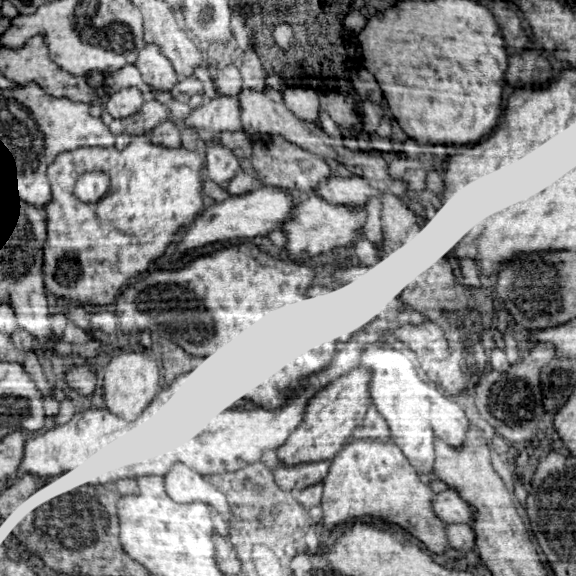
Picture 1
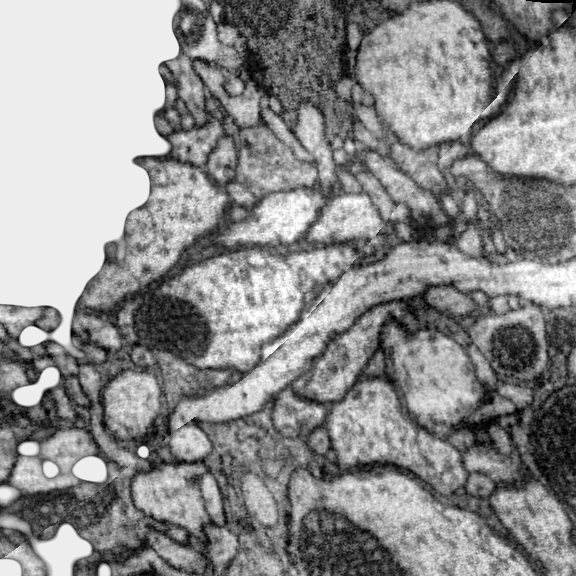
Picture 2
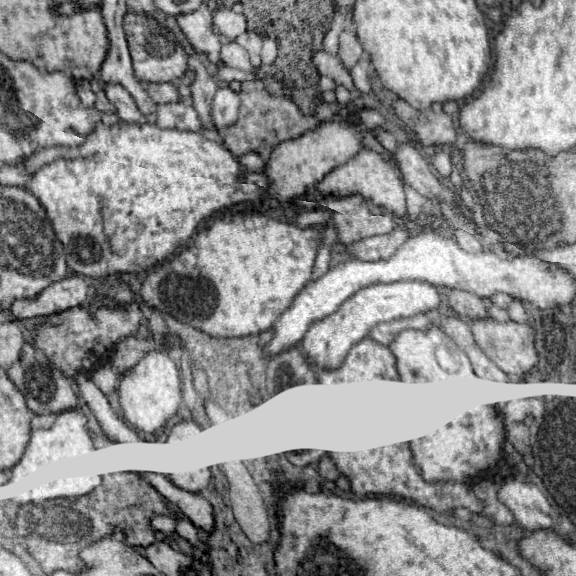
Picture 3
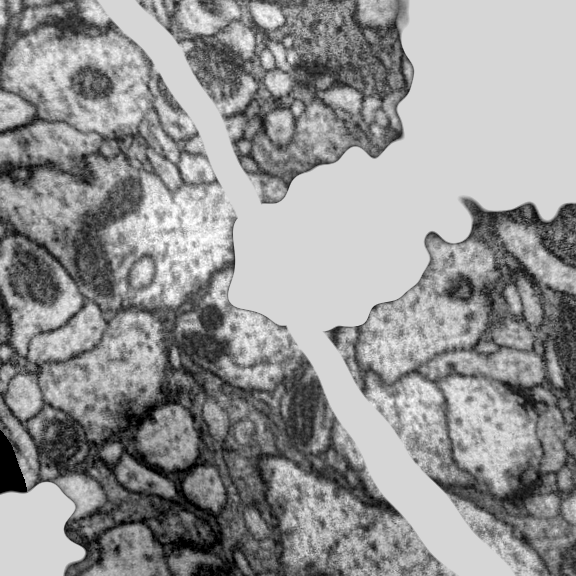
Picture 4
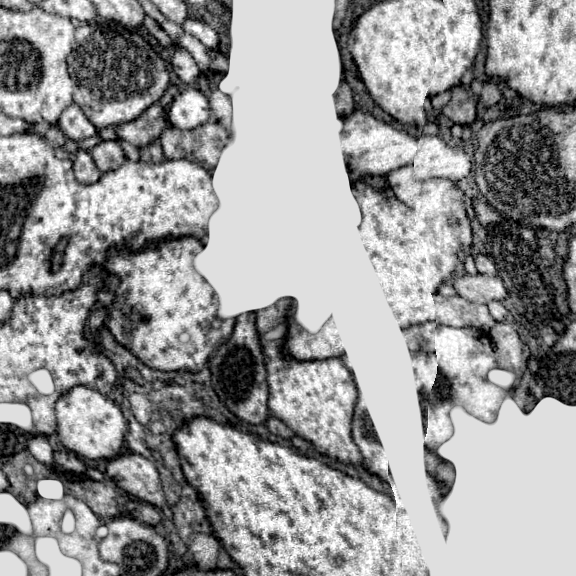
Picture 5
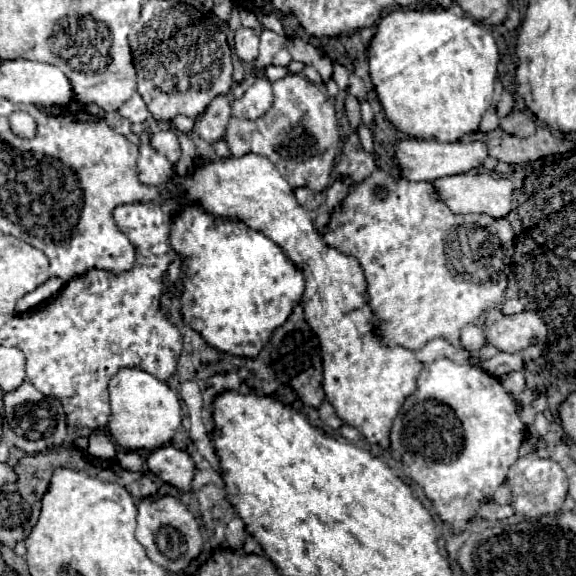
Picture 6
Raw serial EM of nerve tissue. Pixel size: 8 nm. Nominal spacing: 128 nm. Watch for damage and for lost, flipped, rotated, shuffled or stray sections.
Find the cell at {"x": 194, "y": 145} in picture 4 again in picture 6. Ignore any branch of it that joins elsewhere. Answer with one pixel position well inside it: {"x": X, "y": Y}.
{"x": 212, "y": 127}

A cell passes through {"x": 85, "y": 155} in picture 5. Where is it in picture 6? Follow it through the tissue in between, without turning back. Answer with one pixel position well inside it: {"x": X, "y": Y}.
{"x": 102, "y": 321}

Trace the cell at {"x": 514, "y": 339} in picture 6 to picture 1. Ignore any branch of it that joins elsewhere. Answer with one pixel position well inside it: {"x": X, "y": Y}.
{"x": 428, "y": 340}

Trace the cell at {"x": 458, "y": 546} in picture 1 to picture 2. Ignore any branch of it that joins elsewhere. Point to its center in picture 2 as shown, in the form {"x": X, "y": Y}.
{"x": 478, "y": 485}

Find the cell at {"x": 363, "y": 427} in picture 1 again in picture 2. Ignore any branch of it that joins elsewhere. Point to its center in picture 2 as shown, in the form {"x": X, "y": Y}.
{"x": 375, "y": 367}

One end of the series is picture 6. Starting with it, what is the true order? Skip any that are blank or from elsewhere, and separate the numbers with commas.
6, 5, 4, 3, 2, 1

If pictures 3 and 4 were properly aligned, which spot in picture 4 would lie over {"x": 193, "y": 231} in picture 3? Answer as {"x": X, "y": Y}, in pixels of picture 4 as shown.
{"x": 207, "y": 283}

